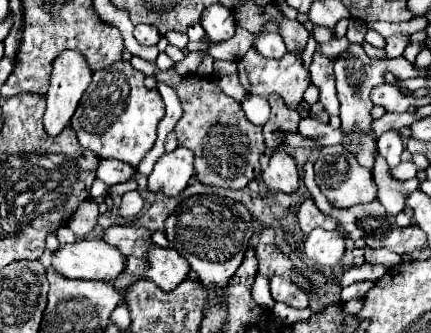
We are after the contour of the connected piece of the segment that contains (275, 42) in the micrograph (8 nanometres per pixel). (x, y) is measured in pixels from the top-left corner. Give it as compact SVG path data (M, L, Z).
M278 33L274 35L264 35L264 37L258 37L258 41L254 43L254 47L258 49L260 55L268 57L268 59L280 59L288 53L282 37Z

